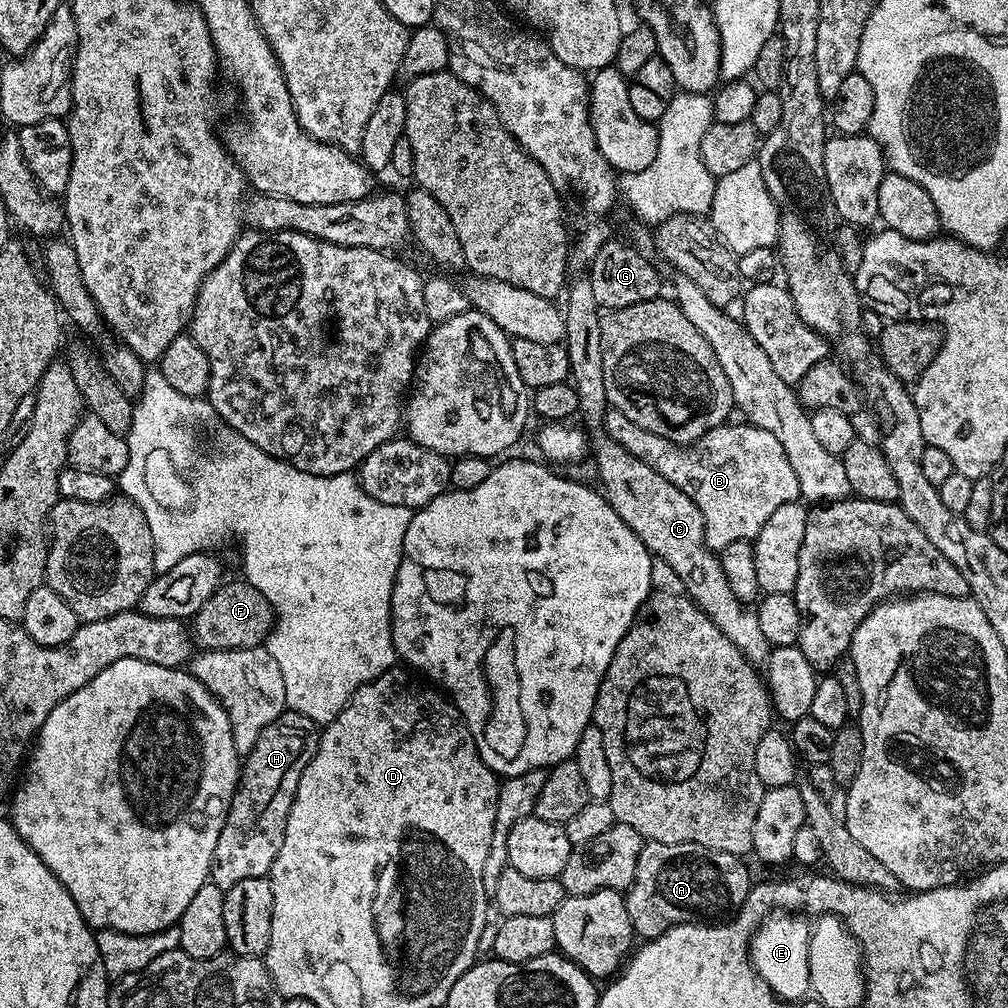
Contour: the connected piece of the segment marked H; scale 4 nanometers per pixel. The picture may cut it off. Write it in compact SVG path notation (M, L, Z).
M286 710L278 718L274 718L274 722L270 722L270 726L266 726L266 730L258 734L254 750L250 750L250 754L243 757L240 782L236 785L236 793L226 814L222 834L218 834L218 846L214 846L211 883L227 890L245 878L258 878L271 873L274 858L278 858L278 850L282 850L282 838L286 834L286 818L290 814L296 787L302 778L302 770L306 770L306 766L320 749L320 734L321 729L313 720L306 718L306 714L298 714L291 710Z

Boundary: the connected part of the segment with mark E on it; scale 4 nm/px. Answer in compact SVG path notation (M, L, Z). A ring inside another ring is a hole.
M774 912L757 928L749 944L749 959L770 991L785 1002L801 1001L809 992L809 942L811 925L802 917L787 912Z

